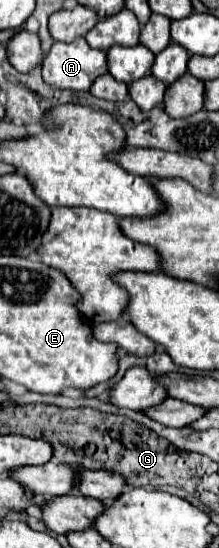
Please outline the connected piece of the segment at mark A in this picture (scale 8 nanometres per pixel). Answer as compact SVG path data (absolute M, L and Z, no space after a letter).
M79 37L73 43L55 41L43 59L43 79L51 87L89 91L93 81L107 73L107 55Z

